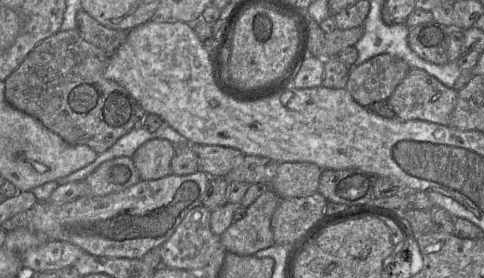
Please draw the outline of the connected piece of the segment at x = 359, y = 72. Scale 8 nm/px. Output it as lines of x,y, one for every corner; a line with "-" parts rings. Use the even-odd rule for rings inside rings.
380,54
357,67
350,67
345,89
358,104
369,107
375,102
386,101
410,70
410,65
403,58
391,54

